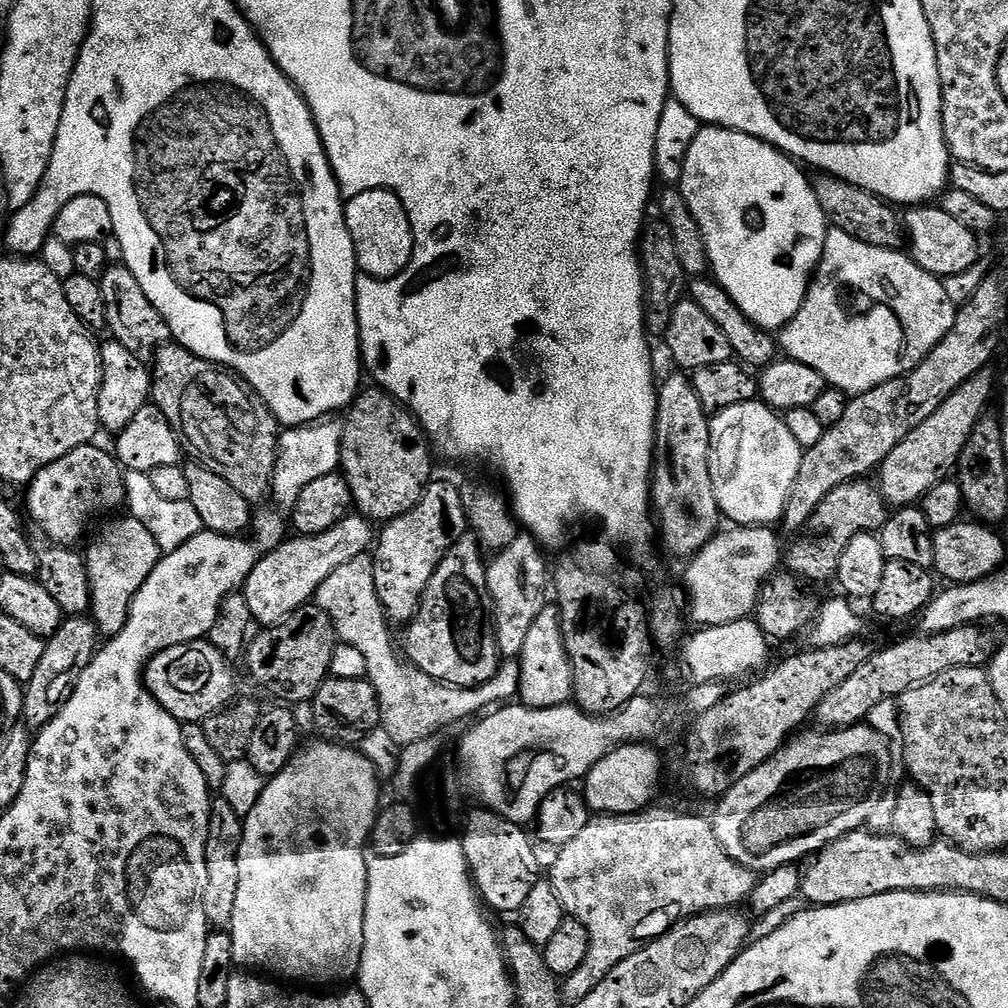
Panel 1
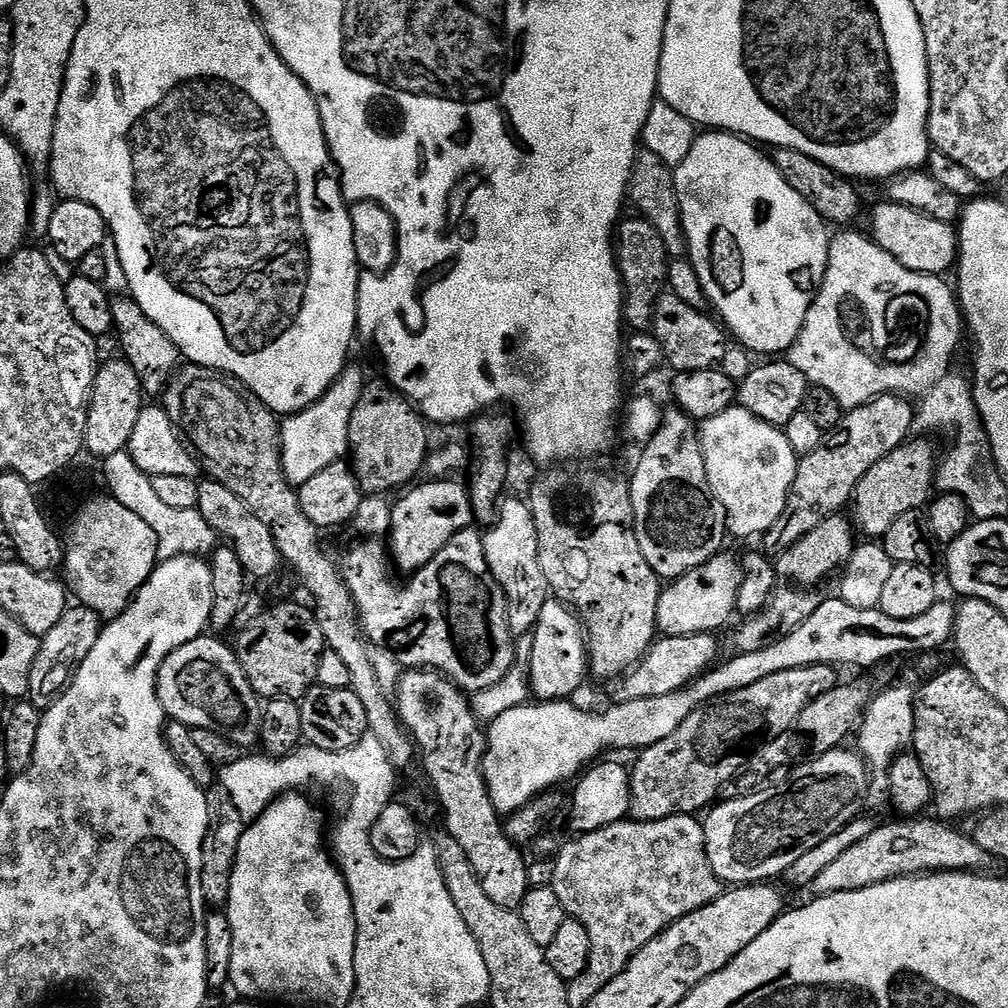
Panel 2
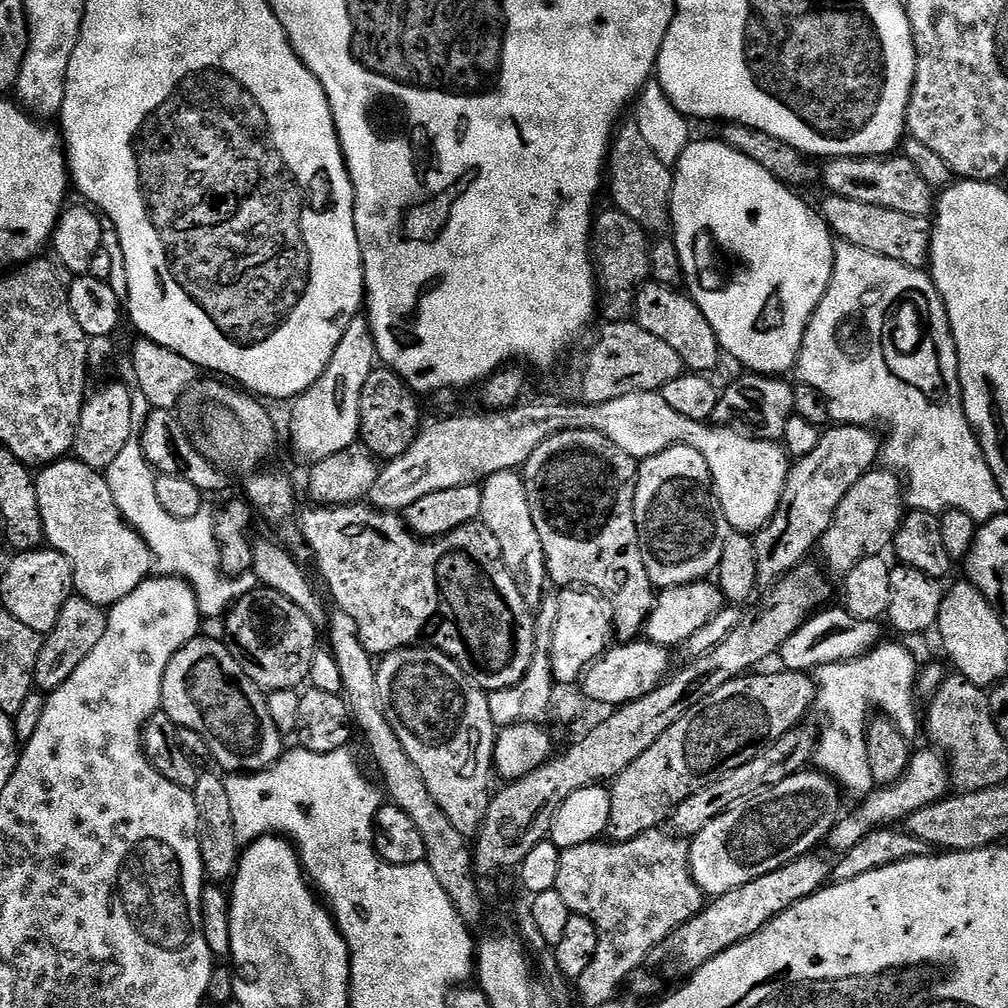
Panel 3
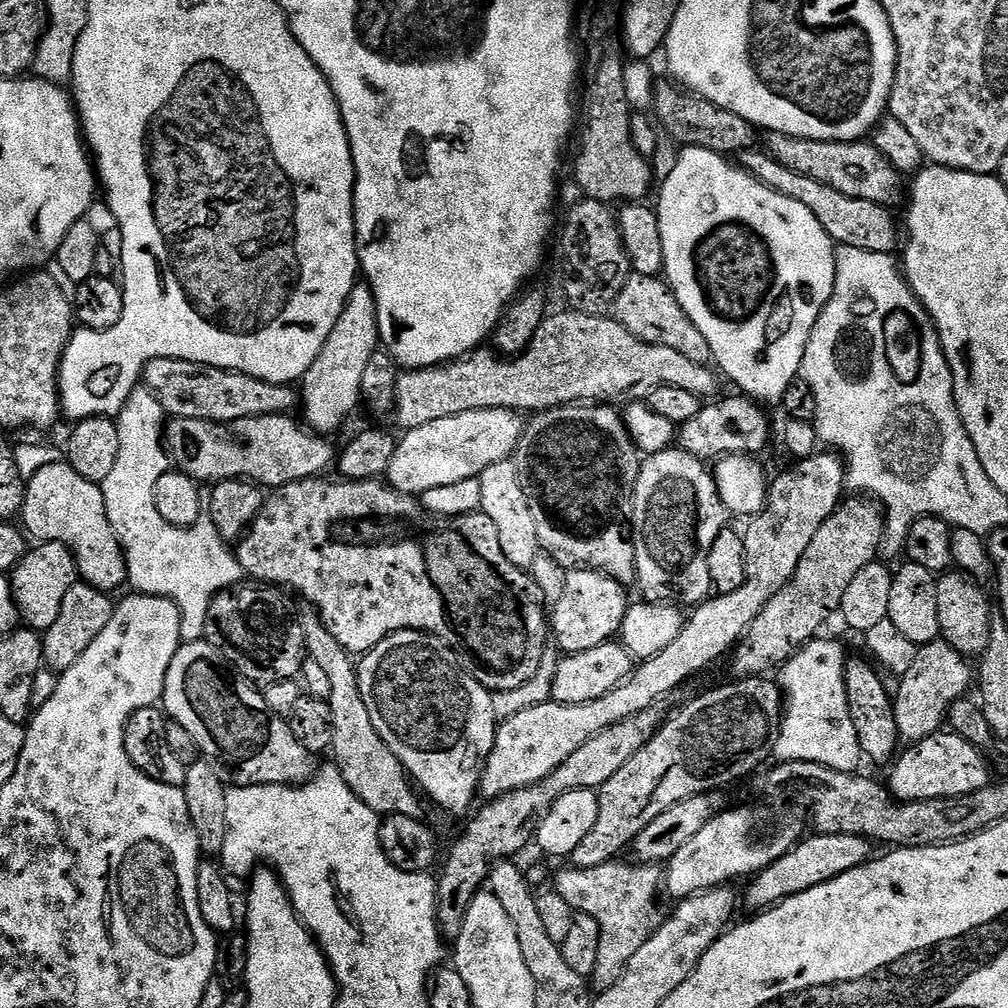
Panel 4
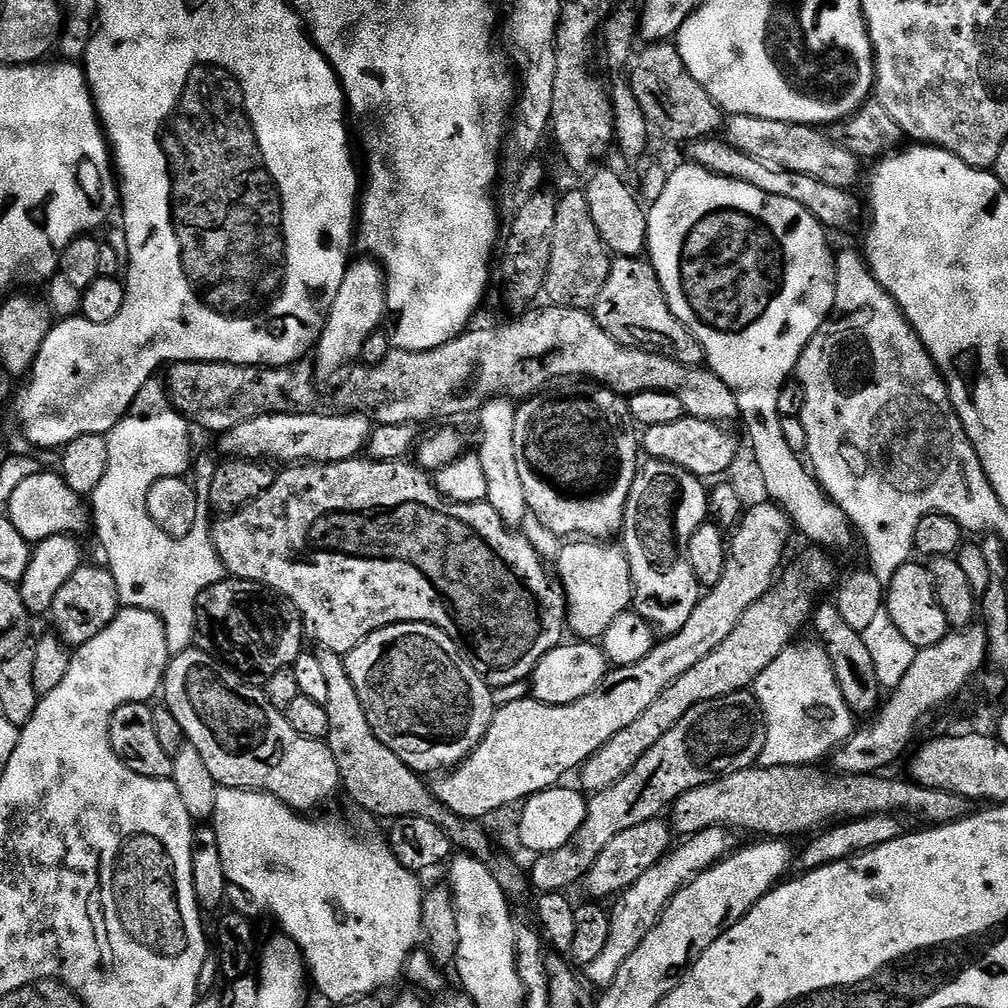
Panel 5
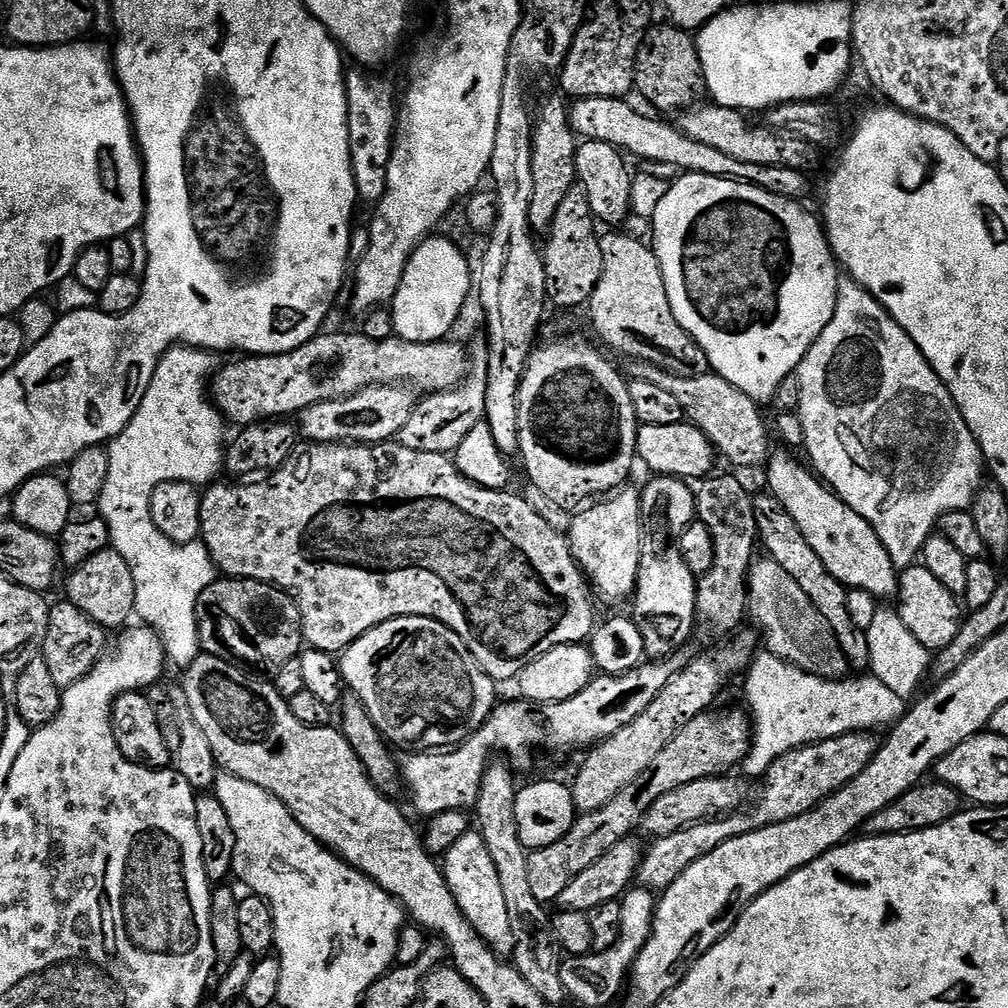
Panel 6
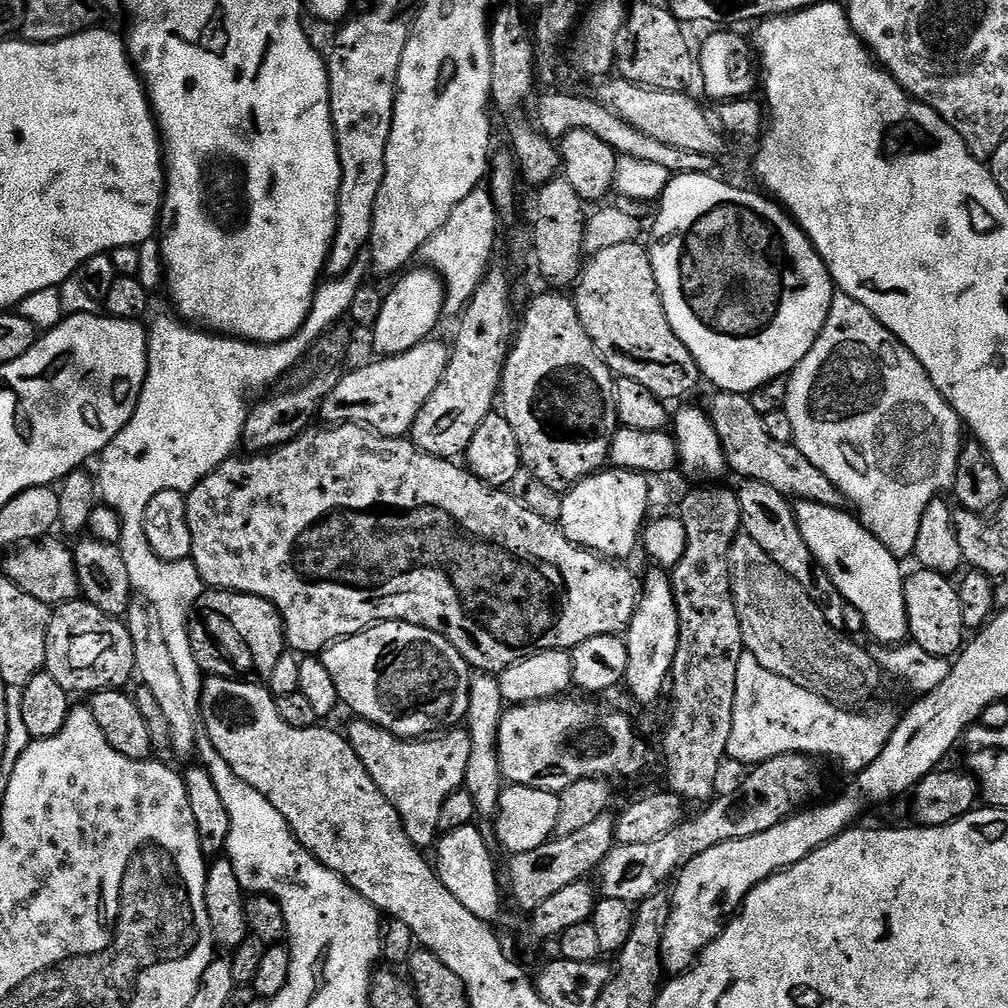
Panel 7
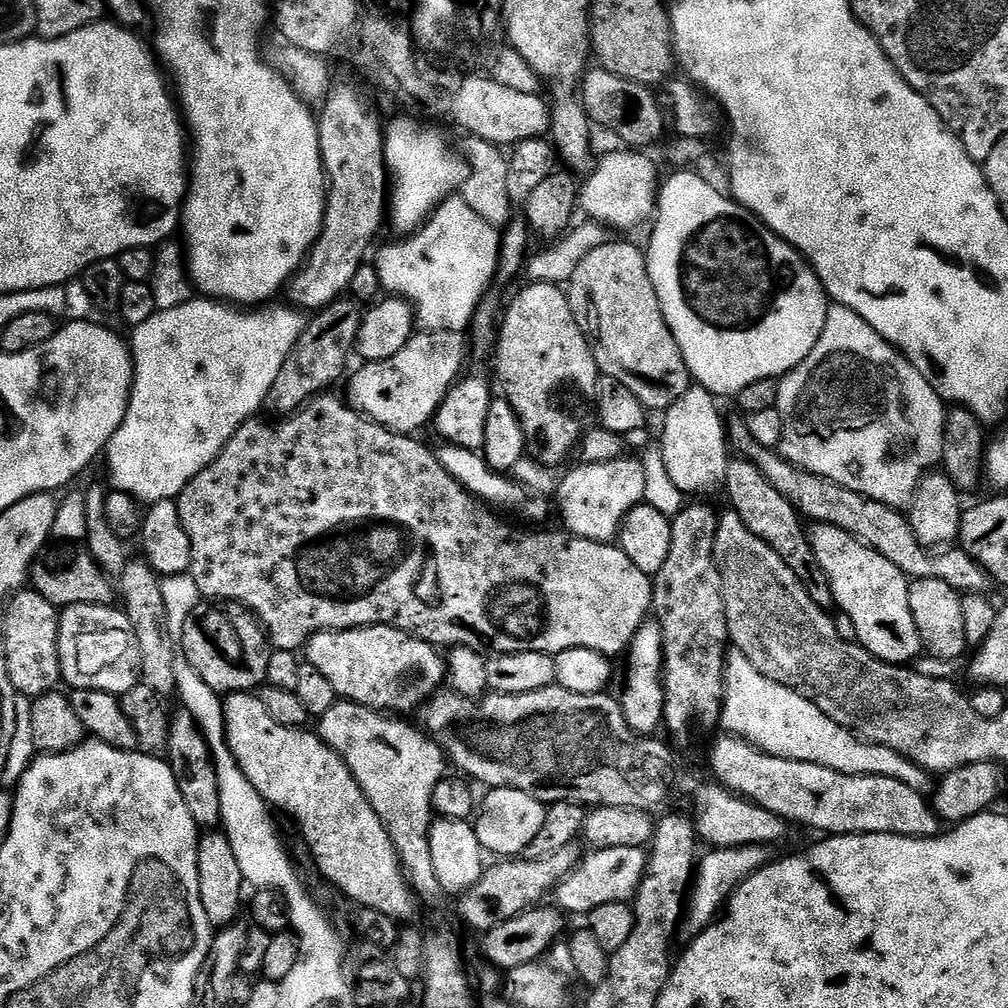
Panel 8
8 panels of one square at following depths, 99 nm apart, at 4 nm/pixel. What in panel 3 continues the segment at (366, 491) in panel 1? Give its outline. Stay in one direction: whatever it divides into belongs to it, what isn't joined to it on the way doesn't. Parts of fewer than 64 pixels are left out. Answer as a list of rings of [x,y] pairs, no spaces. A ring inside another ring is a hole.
[[[377,366],[373,368],[366,386],[362,386],[360,403],[360,439],[372,455],[381,462],[389,462],[406,454],[422,429],[420,423],[420,404],[417,393],[398,375],[393,368]]]

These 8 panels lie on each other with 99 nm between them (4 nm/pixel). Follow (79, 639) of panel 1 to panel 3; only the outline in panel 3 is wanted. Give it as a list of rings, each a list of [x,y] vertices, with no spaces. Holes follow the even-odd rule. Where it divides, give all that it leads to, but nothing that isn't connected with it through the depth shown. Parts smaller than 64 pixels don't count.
[[[72,595],[58,614],[58,626],[43,637],[38,654],[38,666],[34,670],[35,687],[45,694],[51,694],[68,681],[70,674],[82,666],[86,654],[98,646],[98,638],[106,634],[108,612],[94,602],[78,595]]]

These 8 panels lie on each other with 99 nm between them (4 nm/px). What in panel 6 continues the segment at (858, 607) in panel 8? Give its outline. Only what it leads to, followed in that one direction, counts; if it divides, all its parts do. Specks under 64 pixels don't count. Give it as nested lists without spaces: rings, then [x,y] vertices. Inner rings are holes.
[[[773,451],[766,461],[766,469],[768,468],[767,491],[774,498],[778,498],[778,502],[782,502],[782,506],[786,506],[786,514],[790,514],[790,518],[794,518],[794,522],[798,522],[798,530],[802,530],[802,538],[806,538],[806,542],[810,542],[810,546],[814,549],[814,554],[818,554],[818,558],[822,558],[822,566],[826,566],[826,570],[830,570],[830,574],[834,574],[834,578],[838,578],[838,582],[842,582],[844,587],[849,590],[853,588],[866,590],[877,598],[895,597],[898,592],[898,570],[894,566],[886,546],[882,546],[872,524],[866,522],[866,518],[862,518],[862,514],[850,510],[850,506],[846,506],[846,502],[842,502],[811,467],[803,468],[791,456],[793,455],[791,451],[783,451]]]

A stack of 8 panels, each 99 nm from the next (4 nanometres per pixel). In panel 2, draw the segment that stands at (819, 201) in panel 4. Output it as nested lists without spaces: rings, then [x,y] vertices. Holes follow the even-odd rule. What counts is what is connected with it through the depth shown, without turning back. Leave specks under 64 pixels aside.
[[[891,202],[883,203],[872,212],[870,239],[874,243],[882,250],[886,250],[886,254],[902,262],[906,270],[923,276],[943,277],[955,269],[960,255],[960,237],[953,225],[938,222],[938,218],[930,218],[918,210],[910,210],[910,206]]]

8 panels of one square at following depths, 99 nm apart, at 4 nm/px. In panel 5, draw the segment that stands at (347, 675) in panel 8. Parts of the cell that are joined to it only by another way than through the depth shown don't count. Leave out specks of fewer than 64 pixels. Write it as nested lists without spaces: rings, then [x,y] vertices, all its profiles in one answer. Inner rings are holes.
[[[406,622],[379,628],[346,657],[348,673],[358,690],[358,698],[362,698],[374,734],[378,734],[382,743],[390,746],[406,766],[421,774],[440,774],[467,759],[488,733],[492,714],[497,709],[492,701],[493,689],[480,675],[479,667],[474,666],[471,659],[464,660],[459,647],[453,637],[433,624]]]

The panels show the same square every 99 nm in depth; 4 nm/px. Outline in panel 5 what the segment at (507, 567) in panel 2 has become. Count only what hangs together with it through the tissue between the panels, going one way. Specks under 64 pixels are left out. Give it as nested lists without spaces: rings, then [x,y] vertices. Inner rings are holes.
[[[508,398],[489,400],[478,413],[480,428],[484,431],[484,441],[480,444],[478,455],[482,468],[486,470],[488,482],[488,499],[498,510],[505,524],[520,526],[527,516],[530,516],[526,486],[522,484],[522,470],[520,469],[520,451],[516,448],[516,409],[517,405]]]

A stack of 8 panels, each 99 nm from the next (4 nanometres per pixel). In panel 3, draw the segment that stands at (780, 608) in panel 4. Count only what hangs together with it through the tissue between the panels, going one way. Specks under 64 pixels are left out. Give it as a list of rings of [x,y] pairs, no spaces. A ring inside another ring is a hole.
[[[887,470],[865,472],[854,486],[850,486],[846,498],[838,502],[834,518],[819,542],[818,552],[824,555],[823,567],[831,575],[833,572],[844,578],[858,566],[858,562],[866,562],[871,556],[884,556],[891,549],[892,539],[905,515],[906,488],[900,477]]]

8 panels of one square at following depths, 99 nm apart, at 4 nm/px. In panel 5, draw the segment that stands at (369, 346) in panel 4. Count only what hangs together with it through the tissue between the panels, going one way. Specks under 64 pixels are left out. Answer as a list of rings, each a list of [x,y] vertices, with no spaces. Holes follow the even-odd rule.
[[[364,258],[368,260],[353,259],[348,265],[346,274],[342,278],[342,287],[338,289],[338,295],[334,297],[334,302],[328,311],[328,321],[324,324],[324,329],[319,340],[316,341],[314,349],[315,367],[321,377],[332,376],[335,372],[343,373],[349,366],[355,365],[363,357],[366,340],[370,334],[381,331],[383,322],[388,316],[388,282],[384,269],[379,260],[375,258]]]

